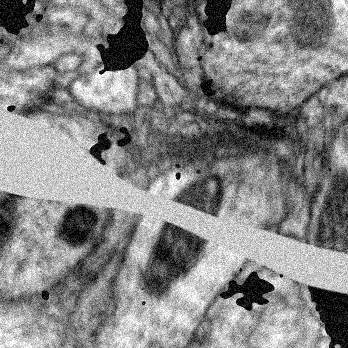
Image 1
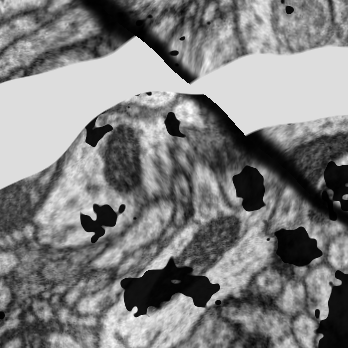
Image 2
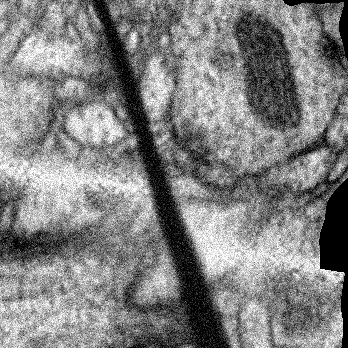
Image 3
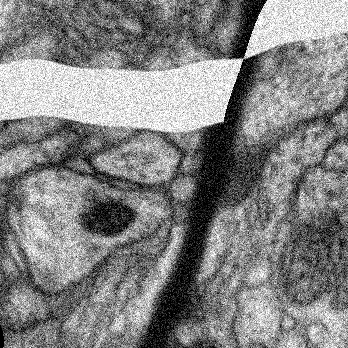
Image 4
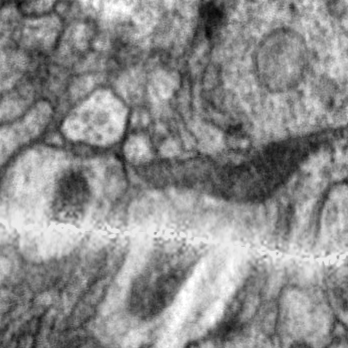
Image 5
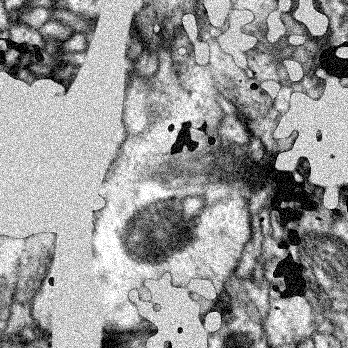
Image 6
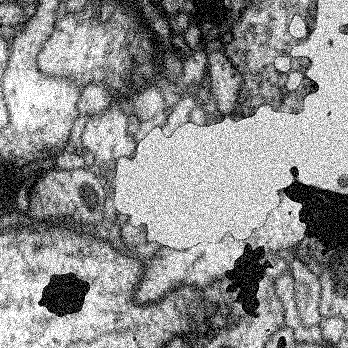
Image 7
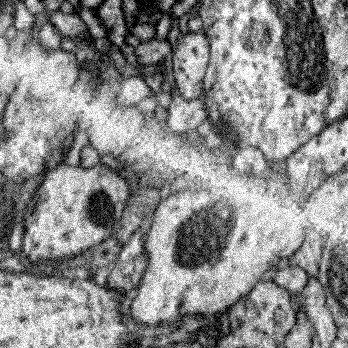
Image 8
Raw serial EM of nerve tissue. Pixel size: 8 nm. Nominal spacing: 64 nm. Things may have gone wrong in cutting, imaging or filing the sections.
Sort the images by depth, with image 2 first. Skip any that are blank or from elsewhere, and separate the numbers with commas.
2, 5, 4, 6, 1, 8, 3, 7

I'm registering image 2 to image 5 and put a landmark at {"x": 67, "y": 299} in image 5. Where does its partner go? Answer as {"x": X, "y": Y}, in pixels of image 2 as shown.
{"x": 94, "y": 284}

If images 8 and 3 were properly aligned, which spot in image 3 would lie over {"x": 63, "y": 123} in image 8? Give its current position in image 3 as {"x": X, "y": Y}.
{"x": 37, "y": 106}

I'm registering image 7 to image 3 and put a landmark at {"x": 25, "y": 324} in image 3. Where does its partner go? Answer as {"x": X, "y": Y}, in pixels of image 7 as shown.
{"x": 34, "y": 331}

